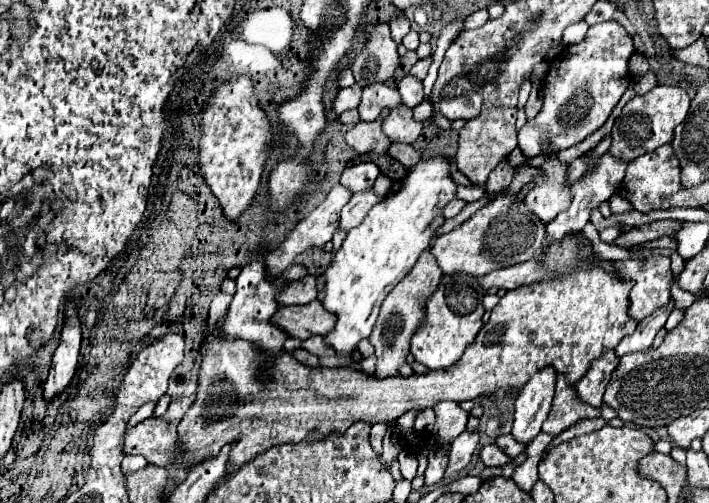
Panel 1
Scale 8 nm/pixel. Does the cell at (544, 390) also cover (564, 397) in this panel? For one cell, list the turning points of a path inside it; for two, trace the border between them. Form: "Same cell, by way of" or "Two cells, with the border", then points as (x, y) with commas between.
Two cells, with the border (541, 432), (542, 425), (544, 424), (546, 417), (548, 417), (548, 413), (550, 412), (552, 406), (557, 376)

